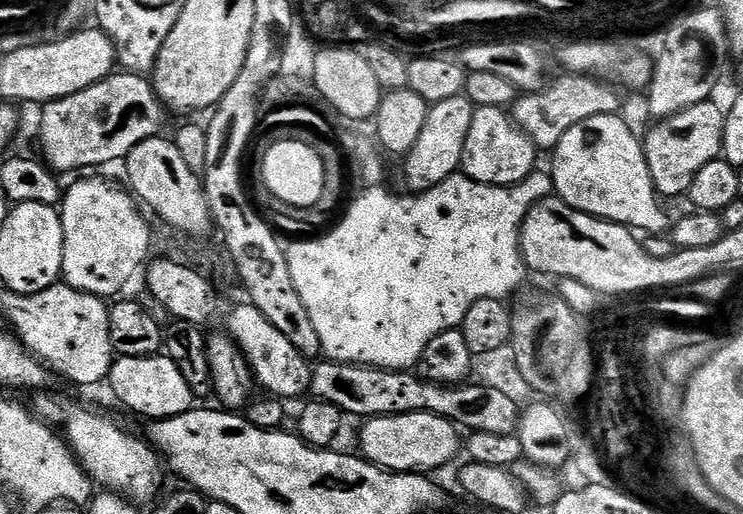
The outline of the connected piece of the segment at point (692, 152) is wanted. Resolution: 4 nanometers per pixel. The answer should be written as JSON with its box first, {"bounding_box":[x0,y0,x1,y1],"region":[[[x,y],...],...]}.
{"bounding_box":[643,100,724,197],"region":[[[703,100],[698,106],[690,106],[678,114],[665,120],[657,120],[648,133],[643,133],[644,157],[646,166],[650,170],[650,178],[654,182],[657,193],[664,196],[683,197],[690,190],[690,182],[694,182],[694,174],[706,166],[706,162],[717,159],[724,150],[724,117],[723,107],[719,108],[712,100]]]}

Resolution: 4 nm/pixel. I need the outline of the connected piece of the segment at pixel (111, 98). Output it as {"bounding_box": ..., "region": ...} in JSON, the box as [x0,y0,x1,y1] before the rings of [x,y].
{"bounding_box":[40,71,166,174],"region":[[[125,71],[107,76],[86,90],[78,90],[78,94],[49,100],[41,112],[44,112],[40,116],[42,159],[57,174],[123,161],[134,146],[161,135],[160,123],[166,117],[151,83],[143,75]]]}

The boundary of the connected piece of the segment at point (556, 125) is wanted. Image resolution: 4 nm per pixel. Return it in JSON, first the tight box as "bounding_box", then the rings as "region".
{"bounding_box":[510,75,621,150],"region":[[[561,75],[561,80],[553,79],[540,92],[526,92],[517,95],[510,108],[512,121],[536,143],[537,149],[555,150],[562,134],[578,122],[595,116],[611,116],[619,113],[621,93],[611,83],[597,80],[595,76]]]}

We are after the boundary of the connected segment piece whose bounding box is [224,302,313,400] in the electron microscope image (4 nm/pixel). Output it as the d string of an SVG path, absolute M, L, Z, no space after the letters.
M243 302L236 304L228 312L224 324L227 335L232 337L233 342L242 350L249 368L257 385L260 384L265 393L281 400L303 397L312 387L312 369L310 360L299 353L293 343L282 334L277 327L272 326L266 320L261 310L255 308L252 303Z

